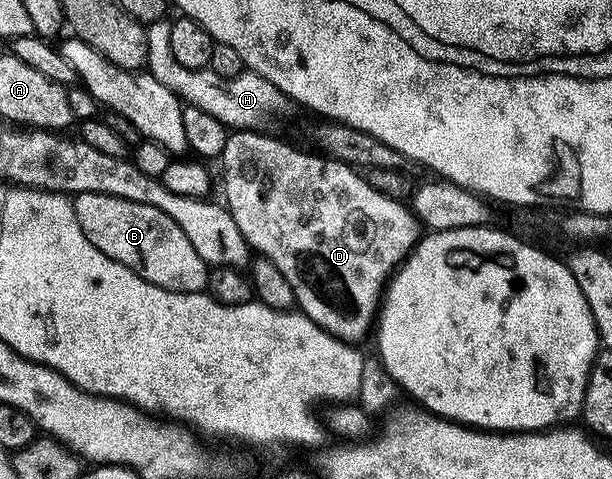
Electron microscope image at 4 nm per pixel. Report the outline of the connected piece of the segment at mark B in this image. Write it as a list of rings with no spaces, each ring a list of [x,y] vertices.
[[[86,192],[75,195],[72,203],[74,212],[78,216],[78,224],[82,224],[82,232],[86,232],[86,240],[98,248],[98,252],[106,252],[110,260],[118,260],[126,268],[130,268],[142,280],[154,284],[158,288],[166,288],[170,292],[179,294],[199,294],[208,289],[208,263],[194,252],[194,244],[186,240],[186,232],[166,216],[158,208],[150,208],[150,204],[138,204],[134,200],[122,200],[114,196],[106,196],[98,192]]]

